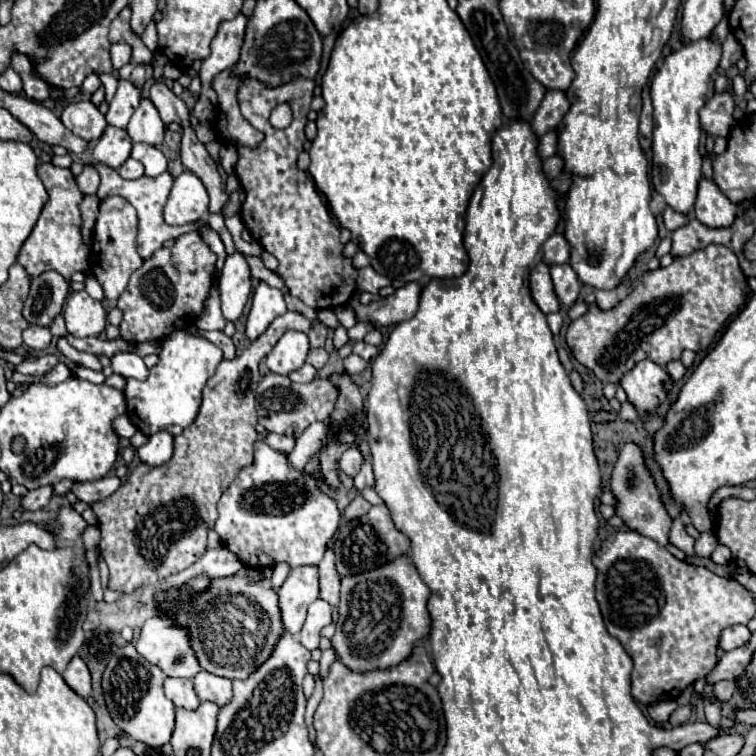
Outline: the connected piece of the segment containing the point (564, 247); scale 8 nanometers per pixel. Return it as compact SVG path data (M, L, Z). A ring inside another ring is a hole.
M554 233L544 243L544 261L548 265L560 265L570 259L570 247L564 233Z

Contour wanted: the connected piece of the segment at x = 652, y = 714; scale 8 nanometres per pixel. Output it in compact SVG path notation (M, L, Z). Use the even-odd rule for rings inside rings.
M675 700L660 701L648 706L648 715L654 722L666 722L678 707Z

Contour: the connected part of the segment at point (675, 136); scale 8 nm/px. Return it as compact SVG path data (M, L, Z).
M710 37L678 45L670 51L650 81L650 93L654 103L654 143L652 143L652 185L660 193L668 207L676 213L688 215L694 209L698 181L702 179L702 155L700 155L700 117L698 111L706 101L710 75L720 63L722 47Z

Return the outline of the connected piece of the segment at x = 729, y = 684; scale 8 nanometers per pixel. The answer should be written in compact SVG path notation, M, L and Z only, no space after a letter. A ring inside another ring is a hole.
M720 681L720 683L714 685L712 699L718 701L718 703L726 703L726 701L732 697L734 689L736 689L736 683L734 683L734 681Z

